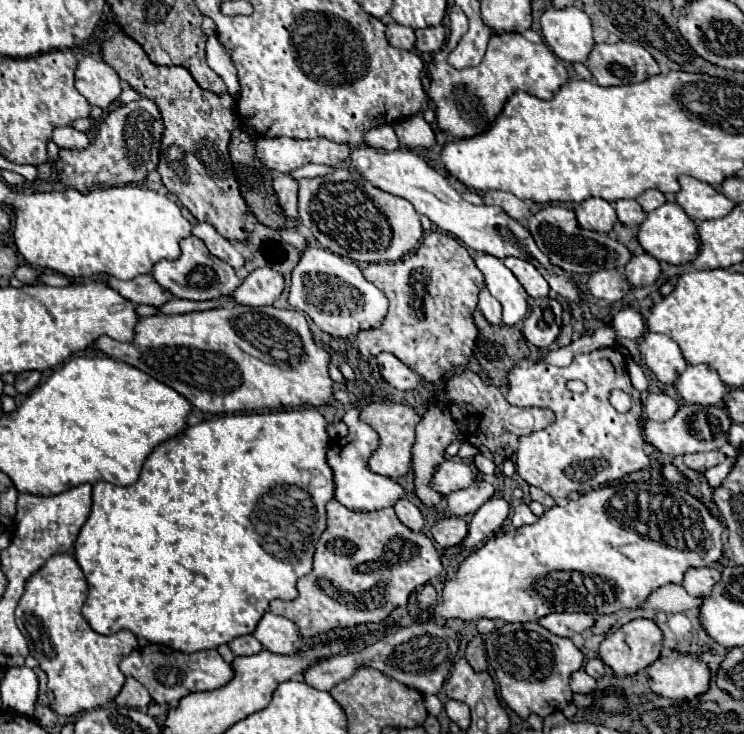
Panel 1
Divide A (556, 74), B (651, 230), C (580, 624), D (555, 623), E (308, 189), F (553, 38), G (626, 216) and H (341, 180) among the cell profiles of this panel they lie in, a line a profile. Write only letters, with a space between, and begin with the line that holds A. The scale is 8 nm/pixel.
A
B
C D
E H
F
G

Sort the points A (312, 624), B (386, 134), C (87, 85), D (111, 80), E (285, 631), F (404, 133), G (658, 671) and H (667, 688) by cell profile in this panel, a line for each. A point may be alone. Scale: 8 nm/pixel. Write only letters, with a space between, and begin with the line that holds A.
A
B
C D
E
F
G H

